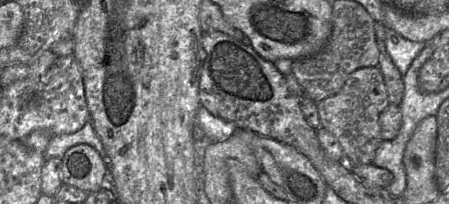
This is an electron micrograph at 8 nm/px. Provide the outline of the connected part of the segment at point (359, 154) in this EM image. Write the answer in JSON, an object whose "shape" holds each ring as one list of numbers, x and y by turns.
{"shape":[[377,67,357,69,335,95,317,102,320,127,331,132,339,141,349,166,372,164,381,144,379,116,390,104,383,74]]}

